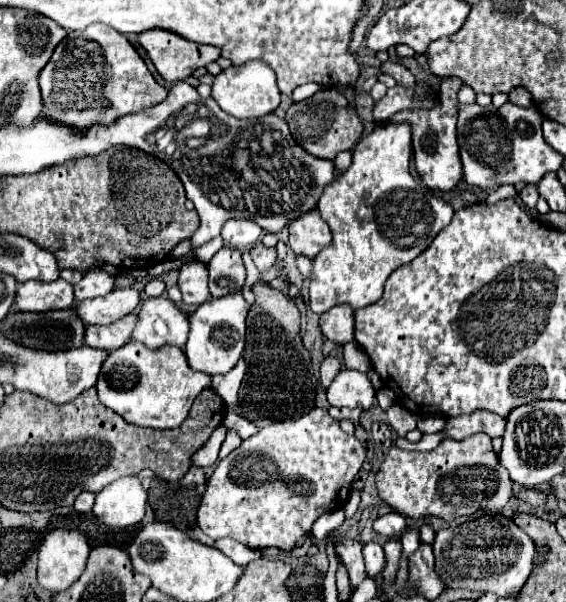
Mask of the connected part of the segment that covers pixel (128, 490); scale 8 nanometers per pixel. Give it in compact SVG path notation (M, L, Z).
M120 477L96 495L92 513L106 527L130 527L142 521L146 497L138 477Z

